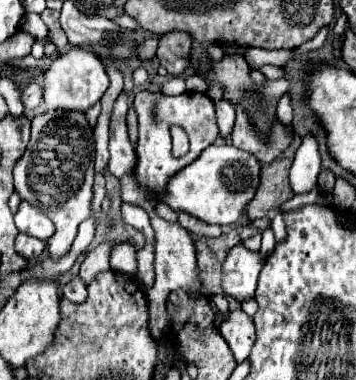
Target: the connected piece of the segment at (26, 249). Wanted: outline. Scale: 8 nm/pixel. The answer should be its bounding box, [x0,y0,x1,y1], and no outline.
[16,233,46,259]

